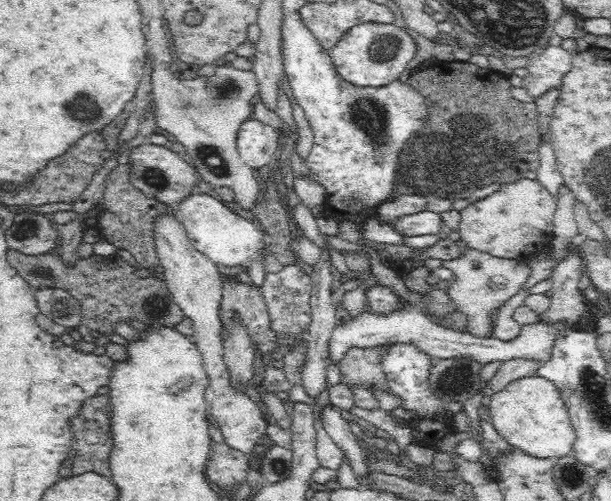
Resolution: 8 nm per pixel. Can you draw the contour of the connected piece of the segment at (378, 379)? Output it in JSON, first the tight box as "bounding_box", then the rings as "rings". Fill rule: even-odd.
{"bounding_box":[339,347,387,390],"rings":[[[380,347],[351,349],[340,361],[339,370],[341,382],[348,384],[360,384],[364,388],[387,390],[387,384],[382,379],[382,368],[379,364],[381,356]]]}

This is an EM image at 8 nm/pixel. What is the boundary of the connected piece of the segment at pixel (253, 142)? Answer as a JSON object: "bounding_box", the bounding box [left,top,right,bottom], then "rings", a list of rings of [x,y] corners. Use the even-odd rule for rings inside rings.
{"bounding_box":[236,117,280,169],"rings":[[[253,117],[242,123],[236,134],[236,146],[244,163],[259,169],[279,157],[280,132]]]}

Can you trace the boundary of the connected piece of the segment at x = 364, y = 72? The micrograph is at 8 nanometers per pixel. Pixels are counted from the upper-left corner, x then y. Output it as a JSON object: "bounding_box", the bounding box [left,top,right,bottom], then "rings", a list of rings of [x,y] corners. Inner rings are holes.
{"bounding_box":[326,22,417,86],"rings":[[[362,22],[344,32],[344,36],[326,50],[336,72],[356,86],[382,86],[396,80],[406,70],[417,51],[415,40],[401,27],[382,22]]]}

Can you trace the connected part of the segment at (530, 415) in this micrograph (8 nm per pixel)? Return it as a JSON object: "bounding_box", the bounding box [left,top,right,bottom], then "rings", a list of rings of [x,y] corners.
{"bounding_box":[488,375,574,460],"rings":[[[538,375],[510,380],[504,389],[494,391],[488,404],[488,420],[492,420],[492,427],[516,449],[540,459],[556,460],[560,456],[570,455],[574,427],[560,392],[552,381]]]}

